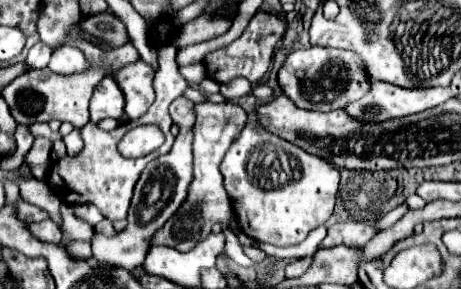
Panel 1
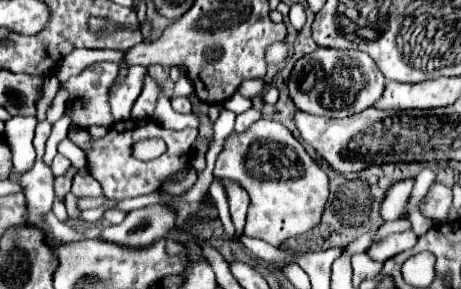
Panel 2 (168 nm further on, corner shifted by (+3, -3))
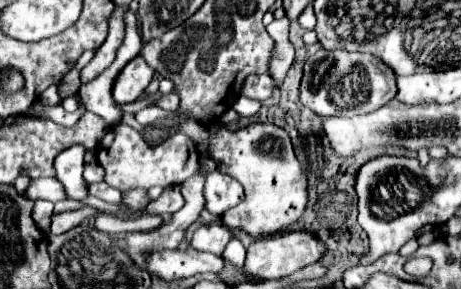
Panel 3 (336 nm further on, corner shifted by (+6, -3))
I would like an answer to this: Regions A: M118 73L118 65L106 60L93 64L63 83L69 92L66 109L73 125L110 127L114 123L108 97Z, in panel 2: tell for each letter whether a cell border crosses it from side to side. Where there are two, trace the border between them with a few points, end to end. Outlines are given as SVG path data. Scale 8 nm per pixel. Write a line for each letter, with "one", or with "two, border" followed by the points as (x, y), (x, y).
A: one

